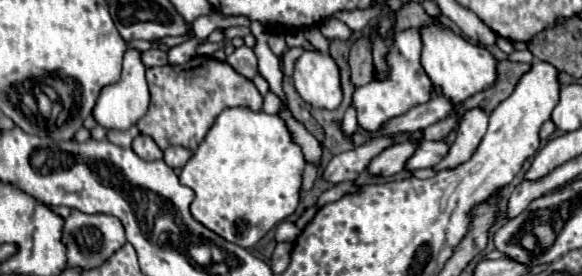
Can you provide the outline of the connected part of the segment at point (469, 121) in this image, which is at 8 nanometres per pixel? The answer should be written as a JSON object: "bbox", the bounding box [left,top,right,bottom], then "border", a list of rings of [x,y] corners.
{"bbox":[434,108,488,170],"border":[[[482,108],[466,110],[458,126],[458,136],[452,142],[448,156],[434,170],[454,168],[456,164],[466,162],[478,148],[482,136],[486,134],[486,124],[488,124],[488,112],[482,112]]]}

